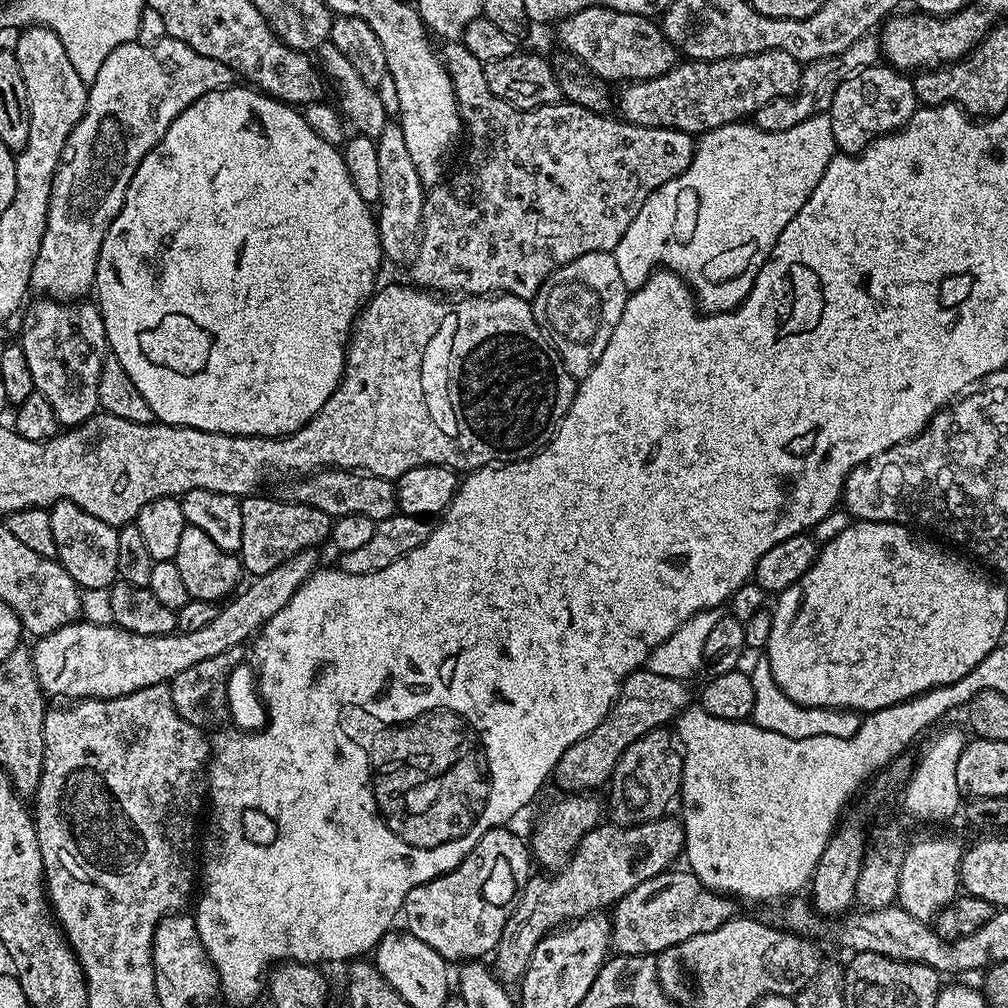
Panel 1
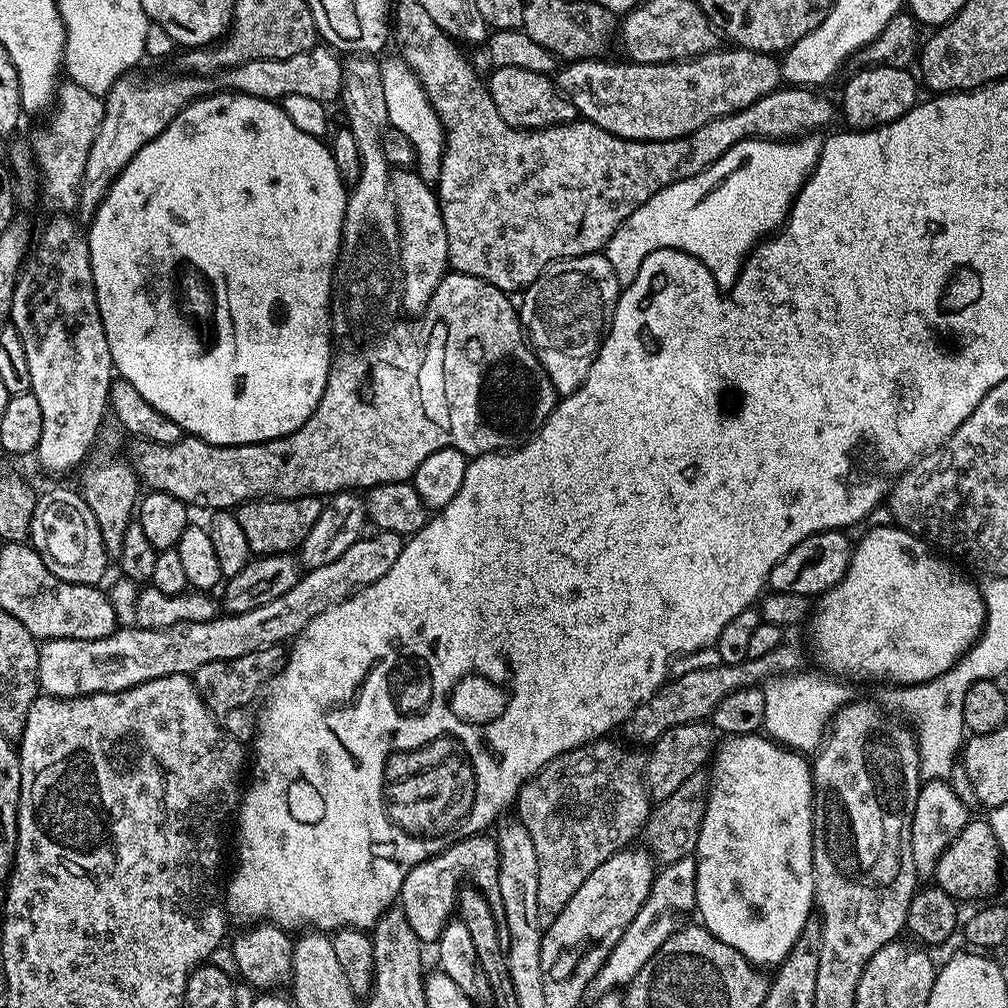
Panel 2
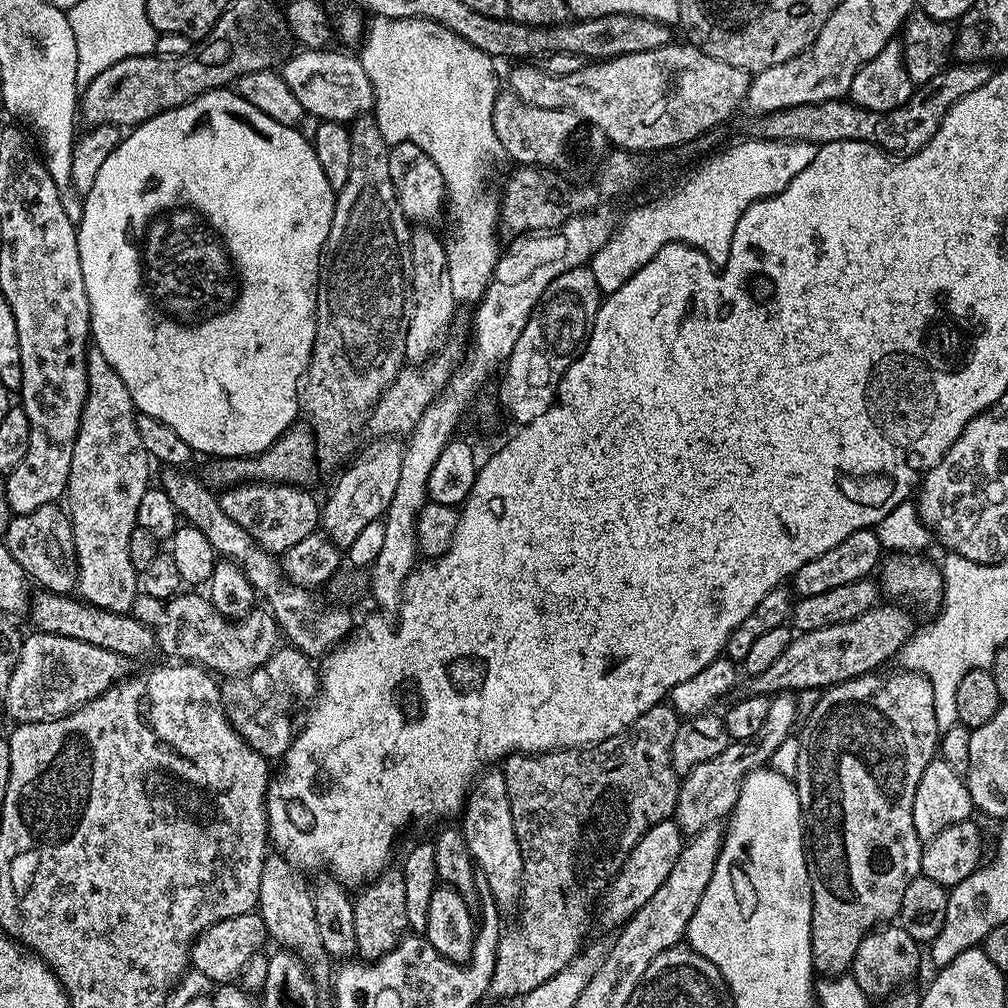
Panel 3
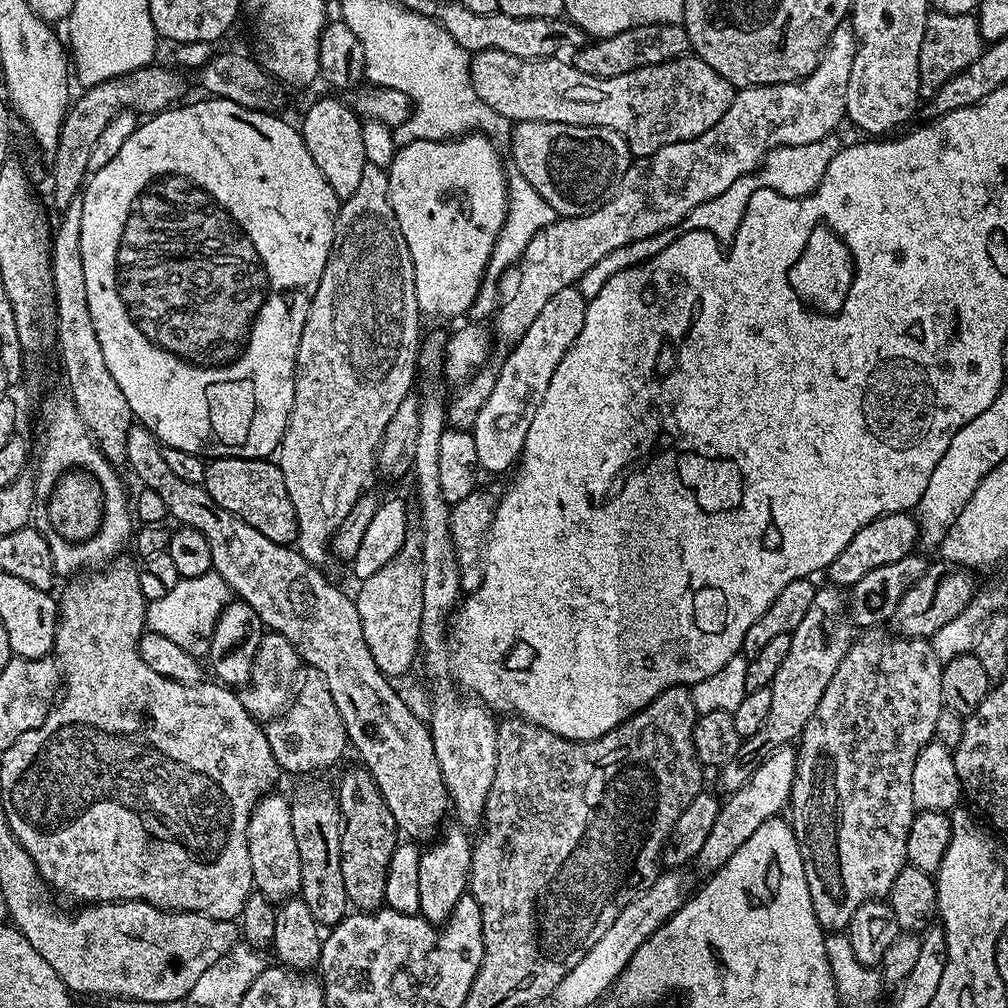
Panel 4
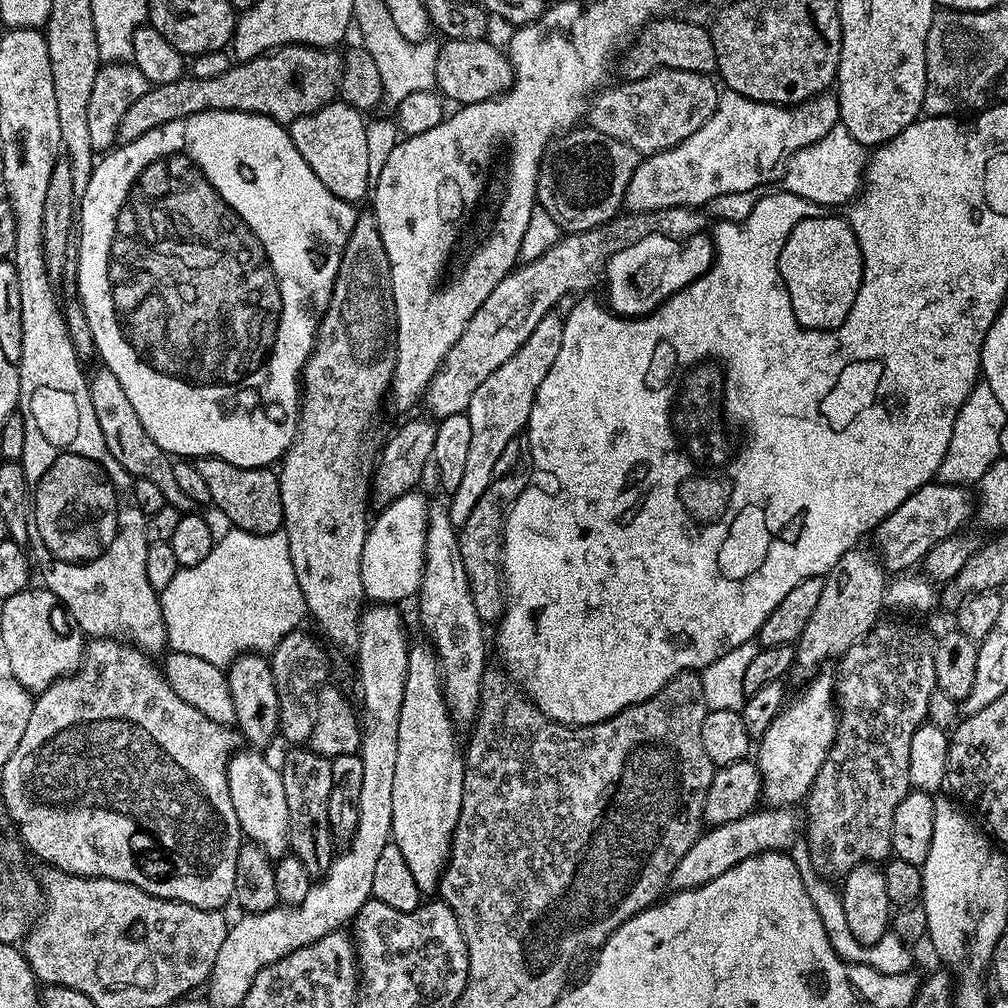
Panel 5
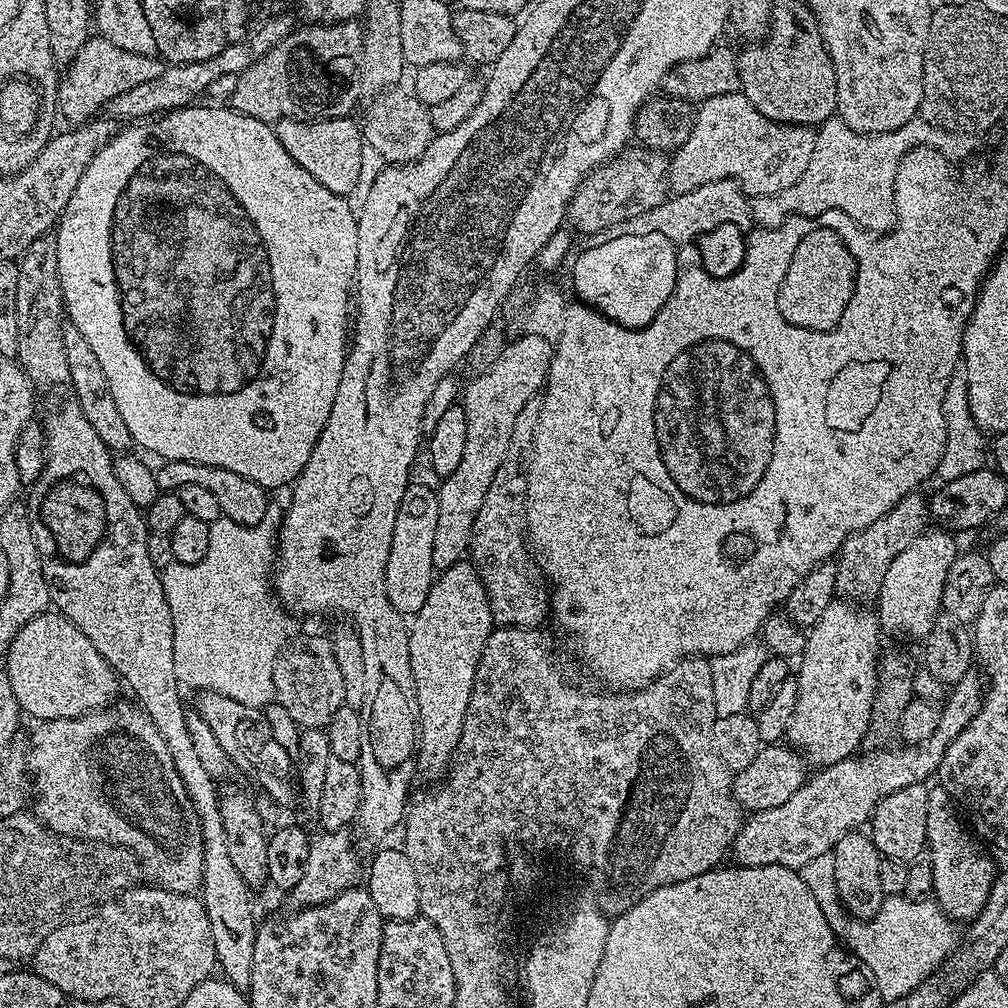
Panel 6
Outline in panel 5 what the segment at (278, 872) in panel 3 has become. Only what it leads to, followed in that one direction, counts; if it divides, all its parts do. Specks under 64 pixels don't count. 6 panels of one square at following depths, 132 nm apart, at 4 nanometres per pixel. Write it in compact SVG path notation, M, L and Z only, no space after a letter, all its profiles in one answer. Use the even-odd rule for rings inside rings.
M237 750L228 758L226 782L230 786L230 802L234 802L241 833L275 862L289 851L286 786L282 786L280 769L275 763L271 764L259 751L247 751Z

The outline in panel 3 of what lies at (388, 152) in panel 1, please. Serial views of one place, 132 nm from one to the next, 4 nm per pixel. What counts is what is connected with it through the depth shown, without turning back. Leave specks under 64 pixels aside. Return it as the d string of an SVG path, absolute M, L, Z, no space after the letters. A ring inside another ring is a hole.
M428 226L412 228L410 242L410 266L412 267L412 321L406 330L404 358L409 365L419 366L432 359L441 351L444 339L452 328L458 305L454 290L450 290L450 270L448 269L448 250L443 239L440 240Z

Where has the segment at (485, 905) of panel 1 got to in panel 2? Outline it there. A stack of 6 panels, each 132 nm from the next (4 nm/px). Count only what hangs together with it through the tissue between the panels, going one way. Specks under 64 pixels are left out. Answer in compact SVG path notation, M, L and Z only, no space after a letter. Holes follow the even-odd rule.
M481 834L457 840L455 844L442 849L437 856L418 862L418 866L408 871L402 882L398 907L406 914L406 922L410 922L410 927L414 929L414 934L418 934L421 942L435 942L453 915L456 906L456 890L461 883L460 876L468 876L464 878L475 884L484 893L484 897L496 906L500 902L499 869L498 846L491 835Z

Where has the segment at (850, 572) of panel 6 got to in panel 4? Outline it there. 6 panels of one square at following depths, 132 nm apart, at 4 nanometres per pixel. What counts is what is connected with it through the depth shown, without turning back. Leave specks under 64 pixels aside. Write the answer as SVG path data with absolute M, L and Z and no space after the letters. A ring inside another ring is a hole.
M835 586L827 587L817 587L806 618L802 618L798 630L791 634L790 650L770 685L770 711L766 713L766 722L762 722L758 734L747 737L738 754L719 769L720 788L724 794L740 789L771 752L799 741L806 722L814 718L814 710L818 710L818 702L822 702L822 694L826 694L826 686L830 686L830 678L834 678L842 658L854 643L854 625L845 593Z

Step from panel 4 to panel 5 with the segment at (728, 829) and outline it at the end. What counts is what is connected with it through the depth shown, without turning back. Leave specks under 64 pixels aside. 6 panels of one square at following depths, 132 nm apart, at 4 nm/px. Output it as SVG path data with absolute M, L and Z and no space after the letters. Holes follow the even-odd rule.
M817 674L796 697L789 699L782 711L770 722L770 730L762 734L754 752L754 763L760 770L762 800L774 808L796 806L812 789L826 754L830 754L836 737L838 709L834 699L834 680L831 675Z

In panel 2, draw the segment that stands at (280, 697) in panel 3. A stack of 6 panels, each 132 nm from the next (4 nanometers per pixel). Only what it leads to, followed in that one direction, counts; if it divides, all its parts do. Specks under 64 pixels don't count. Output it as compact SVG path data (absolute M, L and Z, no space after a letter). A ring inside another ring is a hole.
M283 647L260 648L257 652L242 654L242 658L206 662L206 666L198 666L198 670L191 673L192 682L195 684L202 702L219 722L220 727L235 740L248 742L254 736L254 716L252 720L248 707L255 702L260 687L264 683L267 685L284 667L285 659L286 652Z

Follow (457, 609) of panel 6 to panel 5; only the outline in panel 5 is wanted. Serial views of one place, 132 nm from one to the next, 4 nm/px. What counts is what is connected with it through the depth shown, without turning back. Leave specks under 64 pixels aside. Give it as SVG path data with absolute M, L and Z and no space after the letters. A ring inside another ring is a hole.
M413 643L408 650L406 690L402 694L402 710L398 714L398 758L394 758L394 814L390 840L398 846L398 850L402 850L402 858L406 858L406 866L410 866L414 882L418 882L418 890L428 894L439 889L440 876L448 867L452 832L458 826L458 814L462 810L465 757L461 745L460 748L456 745L458 728L453 724L444 700L444 685L440 682L436 653L427 643L424 644Z

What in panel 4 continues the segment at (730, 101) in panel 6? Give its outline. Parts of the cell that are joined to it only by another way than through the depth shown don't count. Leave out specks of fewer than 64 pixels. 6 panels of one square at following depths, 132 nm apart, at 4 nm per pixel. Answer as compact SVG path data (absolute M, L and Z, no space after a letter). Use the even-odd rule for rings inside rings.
M845 22L834 30L834 34L830 34L828 45L824 51L820 53L820 61L818 66L814 66L814 70L806 78L795 80L794 82L786 82L785 84L767 84L766 86L758 86L757 88L741 88L737 91L736 97L732 100L730 110L726 110L726 114L722 114L722 118L718 118L718 122L714 126L710 126L710 130L706 130L697 140L687 140L686 142L674 142L670 146L662 146L662 150L658 150L652 156L642 156L633 159L632 164L626 170L626 174L620 179L620 183L616 185L611 196L604 203L598 205L593 212L587 212L581 216L566 216L557 218L550 226L546 226L542 230L538 230L538 234L534 234L534 238L530 238L530 244L526 246L524 255L520 257L513 268L507 268L502 274L498 285L498 303L494 313L494 319L490 324L490 332L494 337L494 352L497 357L503 358L511 352L514 345L522 338L522 334L526 334L526 330L530 330L530 322L534 322L534 318L538 318L538 313L542 311L542 306L546 306L546 302L550 302L550 298L554 298L554 294L558 294L558 290L573 287L580 279L582 274L586 274L586 270L590 270L590 266L594 266L594 262L599 262L601 258L606 258L606 254L610 254L610 250L618 250L618 246L626 246L635 240L642 238L650 238L659 232L667 233L668 228L672 228L675 224L683 225L688 219L690 210L694 210L694 206L702 206L702 202L710 202L710 198L718 198L718 194L722 194L722 190L726 190L729 186L734 186L734 182L738 182L738 178L743 176L751 176L763 164L765 156L772 151L773 148L781 148L782 146L806 146L806 142L818 142L822 138L833 135L837 131L836 127L841 123L845 123L846 117L846 86L850 86L850 66L854 66L854 58L856 52L856 36L852 32L851 23Z

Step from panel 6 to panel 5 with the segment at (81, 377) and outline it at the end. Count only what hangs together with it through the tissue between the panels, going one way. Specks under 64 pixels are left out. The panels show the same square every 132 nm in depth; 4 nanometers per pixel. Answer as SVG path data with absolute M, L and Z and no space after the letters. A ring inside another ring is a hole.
M103 366L97 368L96 373L91 373L88 389L90 390L90 402L94 402L94 414L98 414L98 427L102 429L102 438L106 438L106 450L110 454L114 454L114 462L118 462L118 466L125 468L129 476L136 480L146 478L149 482L155 482L158 490L162 490L165 504L172 504L181 510L191 509L193 507L192 500L186 498L186 494L182 494L182 489L174 478L173 457L164 452L162 446L158 446L158 442L154 442L154 438L150 438L150 434L146 434L146 426L142 426L142 421L138 419L130 397L126 394L126 390L122 390L122 382L118 382L118 378L114 378L110 369Z

